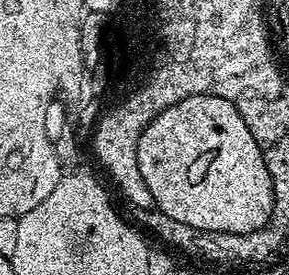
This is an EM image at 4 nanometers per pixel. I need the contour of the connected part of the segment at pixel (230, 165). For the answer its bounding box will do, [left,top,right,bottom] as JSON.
[137,95,273,234]

